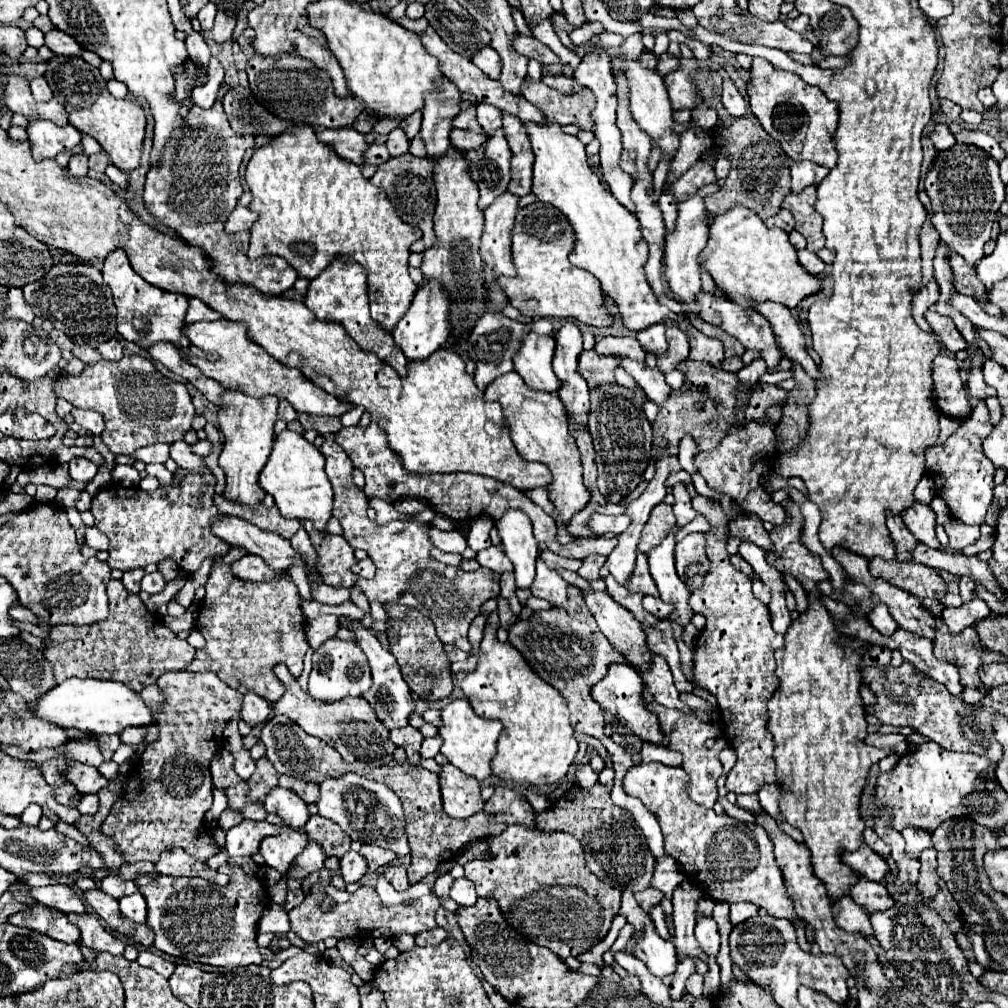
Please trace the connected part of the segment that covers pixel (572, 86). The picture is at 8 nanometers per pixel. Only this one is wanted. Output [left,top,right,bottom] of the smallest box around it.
[542,69,582,95]

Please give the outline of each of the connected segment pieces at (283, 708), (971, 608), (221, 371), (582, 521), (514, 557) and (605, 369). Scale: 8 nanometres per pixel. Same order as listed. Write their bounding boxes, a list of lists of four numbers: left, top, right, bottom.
[[274,663,396,767],[942,597,990,633],[178,319,354,417],[567,502,606,537],[496,511,540,589],[578,349,620,389]]

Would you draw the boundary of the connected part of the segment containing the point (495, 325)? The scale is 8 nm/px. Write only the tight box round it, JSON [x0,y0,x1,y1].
[468,311,552,389]

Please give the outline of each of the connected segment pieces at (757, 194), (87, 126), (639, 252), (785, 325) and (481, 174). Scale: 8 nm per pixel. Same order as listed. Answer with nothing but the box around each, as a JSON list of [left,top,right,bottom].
[[704,115,790,219],[42,55,146,171],[524,121,676,331],[754,301,820,379],[466,129,512,209]]

